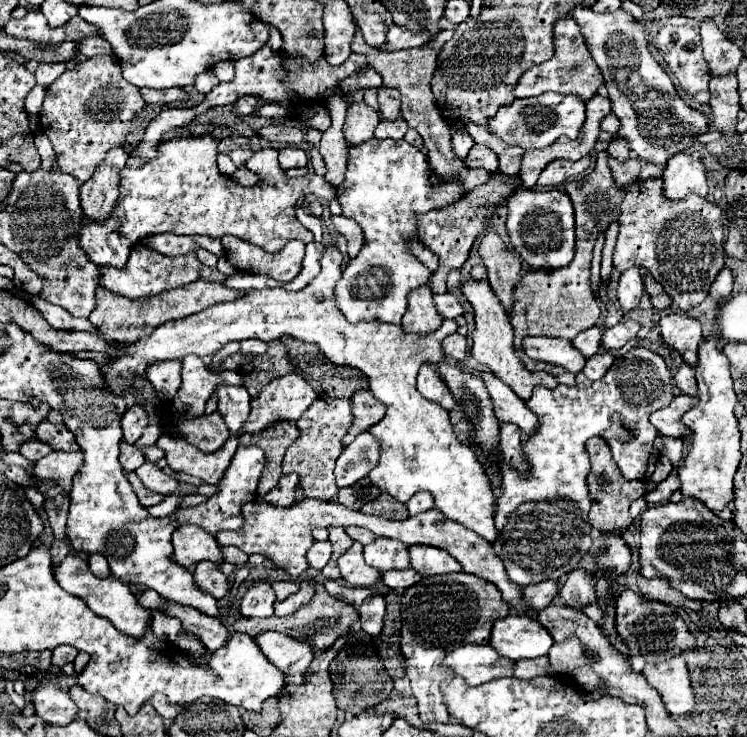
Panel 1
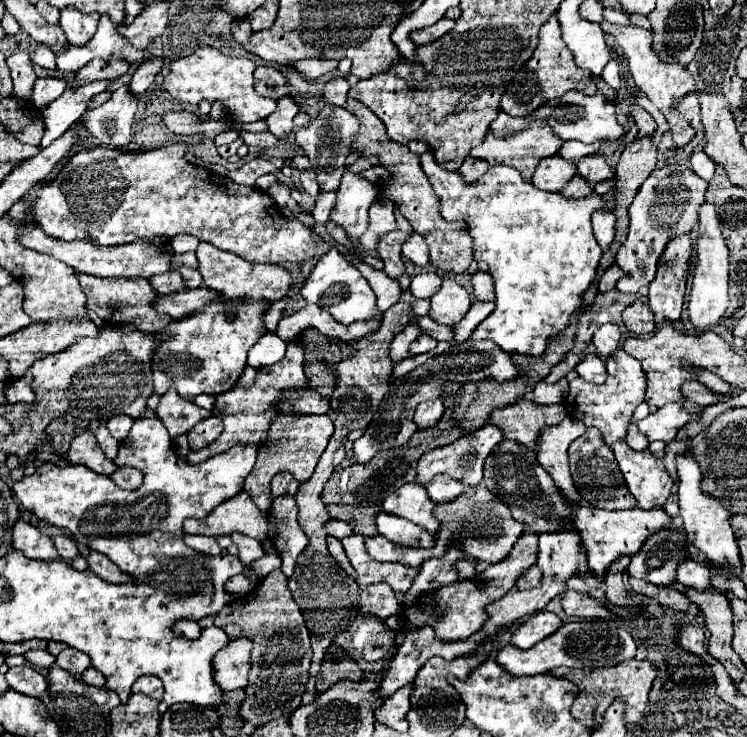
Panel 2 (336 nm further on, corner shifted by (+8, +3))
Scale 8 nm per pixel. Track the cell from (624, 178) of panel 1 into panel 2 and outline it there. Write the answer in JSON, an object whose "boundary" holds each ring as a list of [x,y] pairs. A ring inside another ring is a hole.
{"boundary":[[[573,177],[567,185],[565,185],[565,189],[561,191],[561,195],[563,197],[571,197],[571,199],[581,199],[581,197],[585,197],[585,195],[589,195],[593,189],[589,187],[589,183],[587,181],[581,181],[581,177]]]}

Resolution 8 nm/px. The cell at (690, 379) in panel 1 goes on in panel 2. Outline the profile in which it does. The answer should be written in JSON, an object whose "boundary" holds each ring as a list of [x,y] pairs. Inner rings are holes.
{"boundary":[[[699,381],[683,383],[681,393],[683,393],[685,399],[689,399],[689,401],[693,401],[693,403],[697,403],[697,405],[703,405],[703,407],[727,399],[725,395],[717,395],[717,393],[713,393],[711,389],[707,389],[707,387],[705,387],[703,383],[699,383]]]}

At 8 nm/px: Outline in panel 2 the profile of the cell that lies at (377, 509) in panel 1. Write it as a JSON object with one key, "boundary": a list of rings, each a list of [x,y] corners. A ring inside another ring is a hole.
{"boundary":[[[327,505],[327,511],[331,519],[341,519],[347,521],[353,529],[353,533],[359,533],[363,537],[373,537],[377,535],[375,529],[375,517],[379,513],[379,507],[369,505],[369,507],[351,507],[351,505]]]}

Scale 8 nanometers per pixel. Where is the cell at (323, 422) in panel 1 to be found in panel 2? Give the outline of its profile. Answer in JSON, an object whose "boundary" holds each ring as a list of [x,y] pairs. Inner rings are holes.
{"boundary":[[[317,415],[317,417],[279,417],[271,427],[267,439],[259,445],[259,457],[253,467],[253,471],[245,479],[245,491],[253,497],[255,505],[267,513],[269,511],[269,483],[271,477],[279,471],[289,471],[293,477],[297,477],[299,483],[307,481],[313,475],[313,469],[325,451],[329,437],[333,435],[333,421],[329,415]]]}

